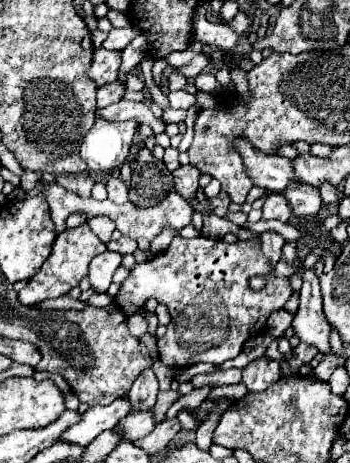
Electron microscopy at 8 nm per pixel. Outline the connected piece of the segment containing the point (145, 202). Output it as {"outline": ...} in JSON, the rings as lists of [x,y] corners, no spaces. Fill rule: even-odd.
{"outline":[[[145,147],[139,149],[137,159],[131,163],[131,169],[133,169],[133,177],[129,183],[129,201],[131,203],[139,203],[139,207],[159,205],[159,201],[163,201],[163,197],[167,197],[167,193],[173,191],[173,175],[167,171],[163,161],[157,161],[149,153],[149,149],[145,149]]]}

